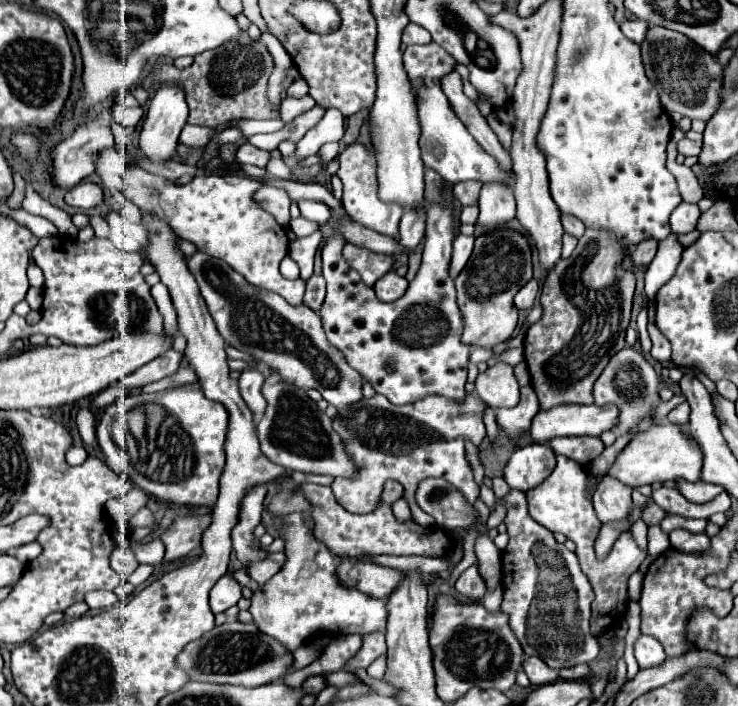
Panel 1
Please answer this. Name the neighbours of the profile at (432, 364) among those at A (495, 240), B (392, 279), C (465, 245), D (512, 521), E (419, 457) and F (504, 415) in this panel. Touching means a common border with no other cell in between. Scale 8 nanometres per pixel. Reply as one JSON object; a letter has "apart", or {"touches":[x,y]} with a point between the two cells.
{"A":{"touches":[462,315]},"B":{"touches":[392,300]},"C":{"touches":[450,259]},"D":"apart","E":{"touches":[421,398]},"F":"apart"}

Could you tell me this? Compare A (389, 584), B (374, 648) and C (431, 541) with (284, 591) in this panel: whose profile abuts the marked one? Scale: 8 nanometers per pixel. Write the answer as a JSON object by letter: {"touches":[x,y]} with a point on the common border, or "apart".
{"A":{"touches":[354,588]},"B":{"touches":[372,632]},"C":{"touches":[321,541]}}

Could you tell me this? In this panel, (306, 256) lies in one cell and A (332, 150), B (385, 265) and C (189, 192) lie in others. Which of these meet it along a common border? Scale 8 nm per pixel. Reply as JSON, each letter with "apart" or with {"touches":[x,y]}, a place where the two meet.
{"A":"apart","B":"apart","C":{"touches":[287,250]}}

